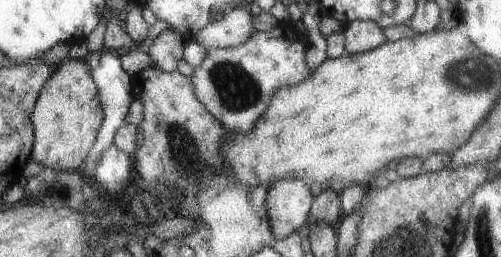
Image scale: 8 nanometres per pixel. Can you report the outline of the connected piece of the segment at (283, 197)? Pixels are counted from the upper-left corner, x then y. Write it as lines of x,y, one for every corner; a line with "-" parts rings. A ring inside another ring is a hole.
300,179
279,180
269,185
264,210
272,236
282,240
306,223
312,199
309,186

